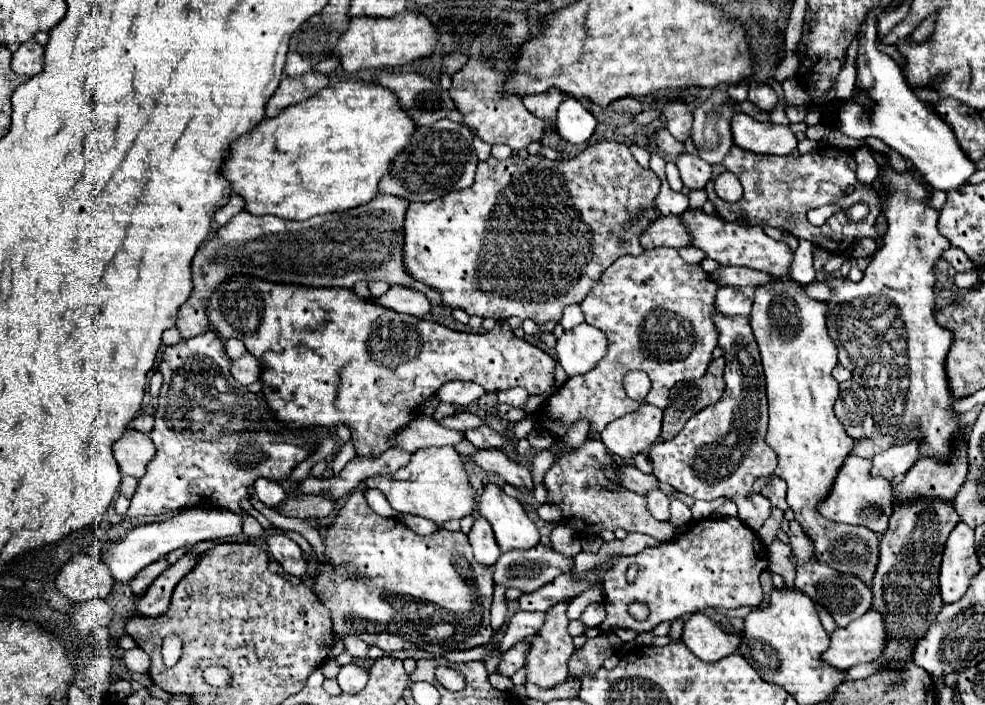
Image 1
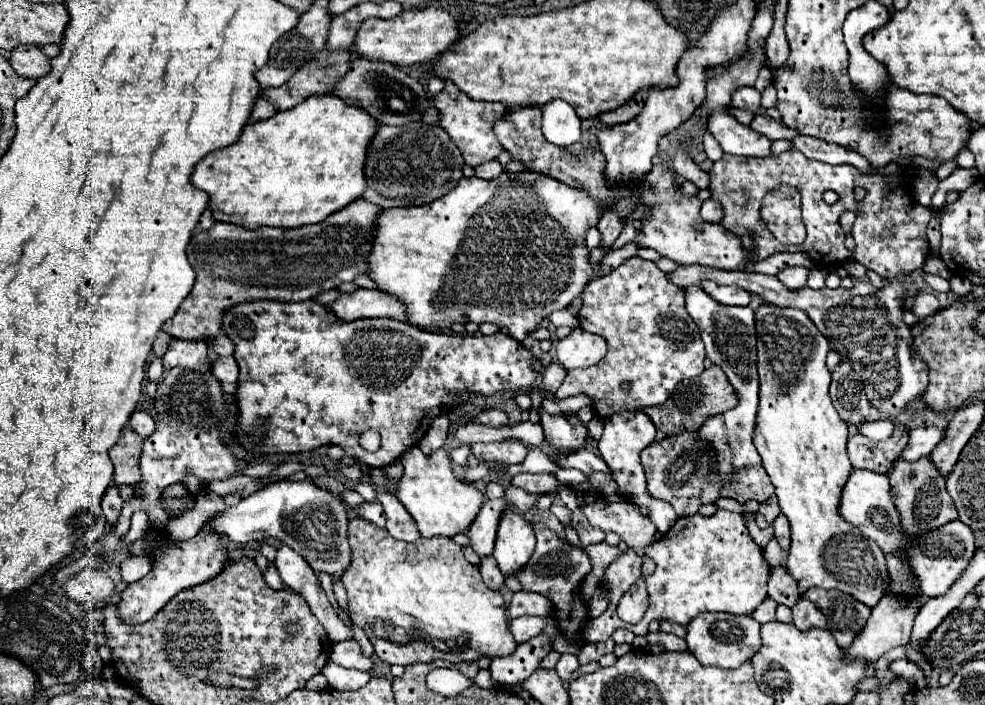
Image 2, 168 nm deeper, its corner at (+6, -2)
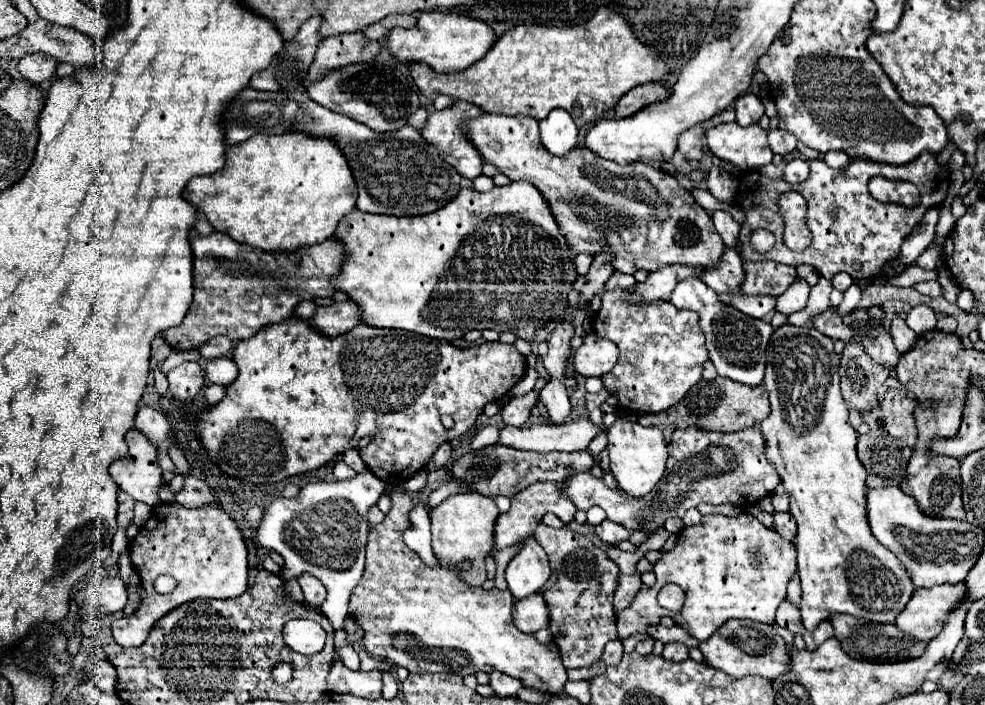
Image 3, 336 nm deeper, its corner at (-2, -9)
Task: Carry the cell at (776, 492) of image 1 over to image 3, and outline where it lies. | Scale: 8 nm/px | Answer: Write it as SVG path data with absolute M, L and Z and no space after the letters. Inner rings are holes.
M756 425L754 429L738 431L738 433L720 433L706 431L698 427L674 429L672 439L668 443L670 465L662 475L662 481L644 497L630 497L622 489L610 489L604 485L600 477L594 477L590 471L578 473L564 483L564 493L574 501L574 505L582 511L598 505L606 511L606 519L626 529L638 529L646 533L654 533L664 525L666 519L684 517L684 513L698 503L722 505L734 503L740 507L756 505L762 497L770 495L780 483L780 475L776 467L764 455L766 439Z

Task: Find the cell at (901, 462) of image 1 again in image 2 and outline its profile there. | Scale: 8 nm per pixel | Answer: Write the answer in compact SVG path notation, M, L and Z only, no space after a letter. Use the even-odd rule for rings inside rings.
M924 428L912 430L908 446L900 454L900 460L916 462L918 458L928 456L930 450L934 450L934 446L942 440L942 434L944 434L944 430L940 430L940 428L926 428L926 436L924 436Z

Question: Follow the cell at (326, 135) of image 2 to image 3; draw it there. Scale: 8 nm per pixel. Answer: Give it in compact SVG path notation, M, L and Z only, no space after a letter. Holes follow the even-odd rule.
M286 133L286 137L254 135L242 145L226 149L224 167L210 177L192 177L182 197L200 209L216 231L230 235L238 243L264 251L296 251L330 239L338 221L354 209L358 191L350 169L346 169L346 159L330 141L310 141L304 133Z

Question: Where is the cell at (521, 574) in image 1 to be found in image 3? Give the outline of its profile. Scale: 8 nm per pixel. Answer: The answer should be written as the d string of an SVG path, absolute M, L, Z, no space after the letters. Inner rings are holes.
M540 523L534 531L534 539L546 551L552 571L558 573L556 583L546 589L544 599L550 609L550 633L560 649L564 667L588 667L600 659L604 645L618 637L612 605L618 583L618 565L608 559L604 549L596 547L592 539L570 527L552 529Z

